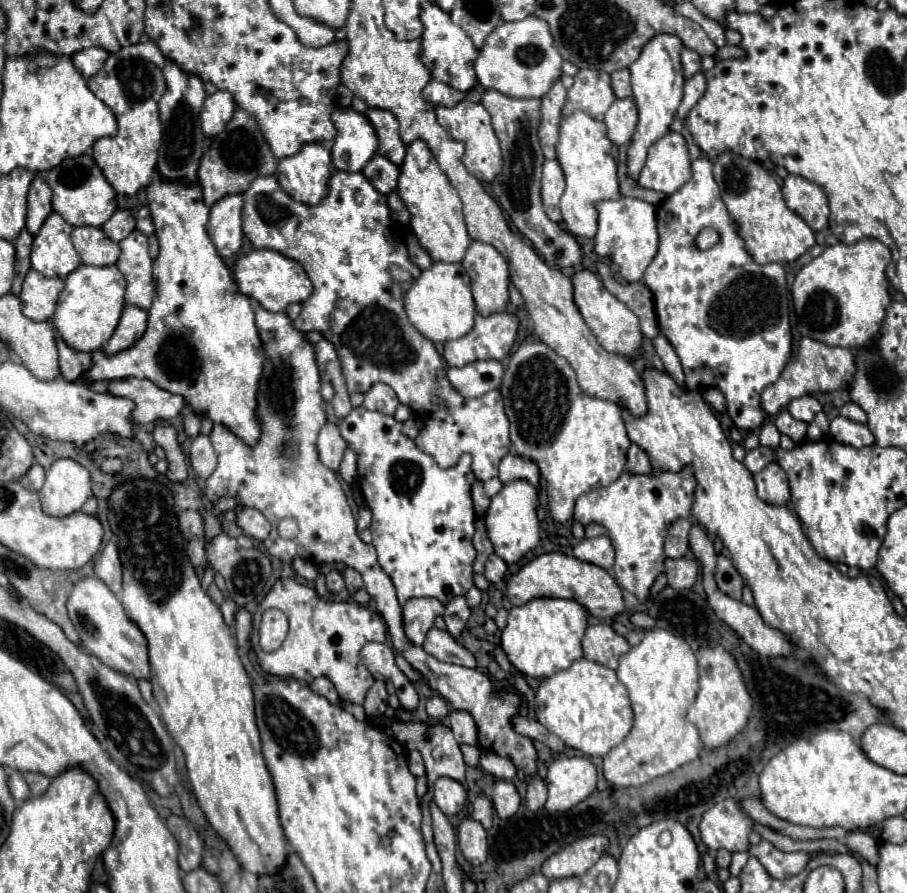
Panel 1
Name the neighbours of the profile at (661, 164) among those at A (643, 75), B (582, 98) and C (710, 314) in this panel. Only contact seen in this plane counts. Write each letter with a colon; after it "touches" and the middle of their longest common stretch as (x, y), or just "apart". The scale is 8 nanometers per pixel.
A: touches (648, 149)
B: apart
C: touches (686, 181)

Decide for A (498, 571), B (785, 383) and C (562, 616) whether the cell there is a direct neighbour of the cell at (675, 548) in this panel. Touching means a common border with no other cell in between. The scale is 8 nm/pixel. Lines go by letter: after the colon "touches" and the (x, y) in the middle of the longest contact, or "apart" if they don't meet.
A: apart
B: apart
C: apart

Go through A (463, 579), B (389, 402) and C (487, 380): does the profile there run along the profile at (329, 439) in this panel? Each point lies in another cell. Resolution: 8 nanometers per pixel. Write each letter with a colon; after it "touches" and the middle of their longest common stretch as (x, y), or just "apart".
A: touches (341, 434)
B: apart
C: apart

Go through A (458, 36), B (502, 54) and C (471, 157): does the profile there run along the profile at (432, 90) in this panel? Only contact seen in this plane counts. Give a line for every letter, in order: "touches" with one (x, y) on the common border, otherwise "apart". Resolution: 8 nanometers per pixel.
A: touches (448, 85)
B: apart
C: touches (451, 106)

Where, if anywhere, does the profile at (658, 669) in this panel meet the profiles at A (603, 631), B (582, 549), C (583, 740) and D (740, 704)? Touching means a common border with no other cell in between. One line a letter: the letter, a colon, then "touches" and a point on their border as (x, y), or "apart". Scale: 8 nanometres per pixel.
A: touches (622, 655)
B: apart
C: touches (631, 709)
D: touches (694, 701)

